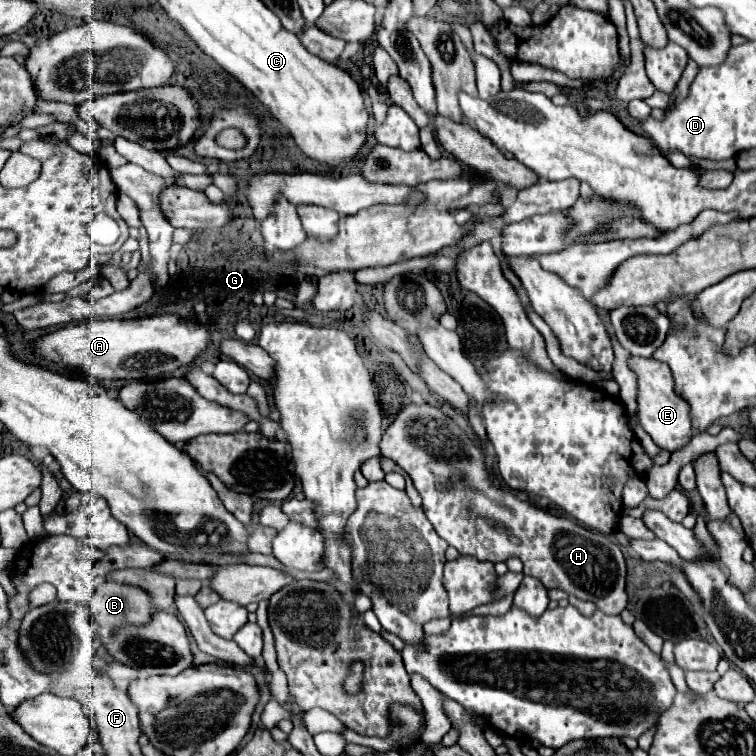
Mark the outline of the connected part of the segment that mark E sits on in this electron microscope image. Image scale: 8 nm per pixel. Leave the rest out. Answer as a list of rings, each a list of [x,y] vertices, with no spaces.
[[[632,356],[628,364],[638,374],[638,418],[642,428],[652,436],[652,440],[662,450],[676,452],[684,448],[692,440],[694,428],[688,412],[690,410],[688,402],[674,390],[672,370],[666,364],[660,364],[658,360],[640,358],[640,356]]]

